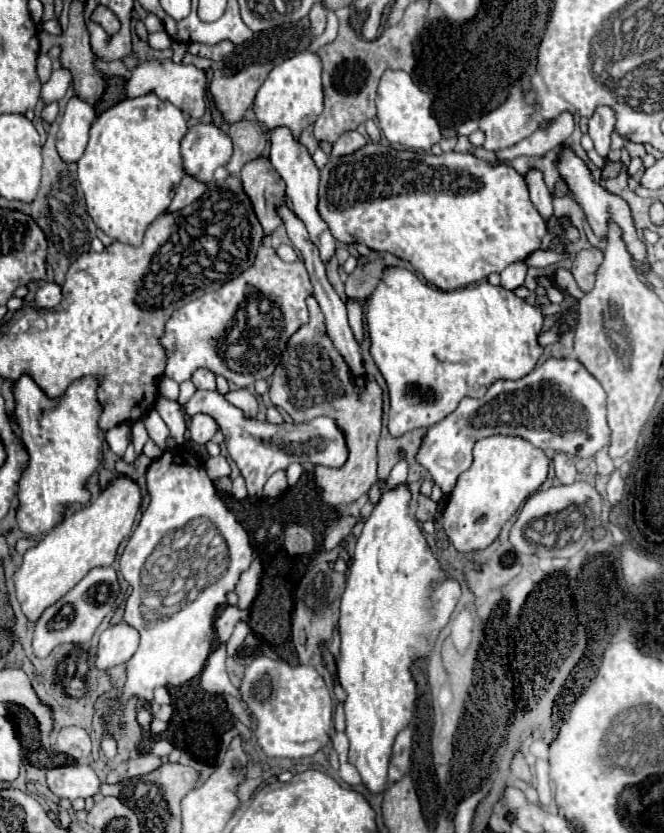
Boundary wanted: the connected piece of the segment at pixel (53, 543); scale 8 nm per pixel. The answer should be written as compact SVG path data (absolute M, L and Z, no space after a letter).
M117 477L111 485L89 503L89 507L65 517L35 547L23 555L23 563L13 573L15 595L21 611L29 621L37 621L41 613L57 603L71 587L75 587L93 567L107 567L115 561L119 543L131 533L135 515L141 507L139 485L129 477Z

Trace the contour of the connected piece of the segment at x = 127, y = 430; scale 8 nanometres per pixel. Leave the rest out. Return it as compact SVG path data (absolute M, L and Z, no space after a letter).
M115 425L113 429L109 429L109 431L105 433L105 439L107 439L111 451L113 451L115 455L119 455L119 457L123 457L125 449L127 449L127 445L129 445L129 441L131 441L131 427L133 427L133 425Z

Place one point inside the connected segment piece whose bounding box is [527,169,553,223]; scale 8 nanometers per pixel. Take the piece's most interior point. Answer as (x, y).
(540, 195)

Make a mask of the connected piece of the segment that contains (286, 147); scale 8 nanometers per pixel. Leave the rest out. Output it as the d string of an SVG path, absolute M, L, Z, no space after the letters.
M277 127L269 135L271 135L271 155L269 155L269 161L275 167L275 171L279 173L279 177L285 181L285 193L291 199L293 211L305 223L305 227L309 231L309 237L317 245L323 263L329 263L329 259L335 255L335 243L337 241L335 241L335 237L331 235L329 227L325 225L325 221L321 219L321 215L317 211L319 169L315 167L315 163L313 163L311 155L307 153L307 149L299 141L293 139L293 135L291 135L291 131L287 127Z

